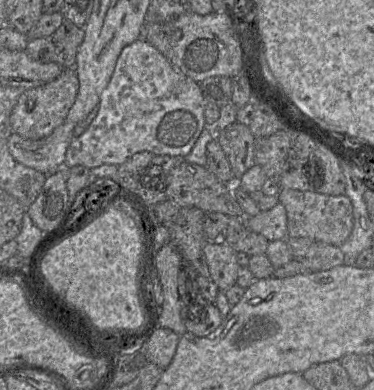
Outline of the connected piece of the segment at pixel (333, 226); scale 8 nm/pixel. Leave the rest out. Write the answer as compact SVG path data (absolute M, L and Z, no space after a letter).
M281 188L278 201L282 203L287 213L288 237L304 237L315 241L341 246L350 236L353 225L353 206L348 196L328 195L315 190L300 191Z

